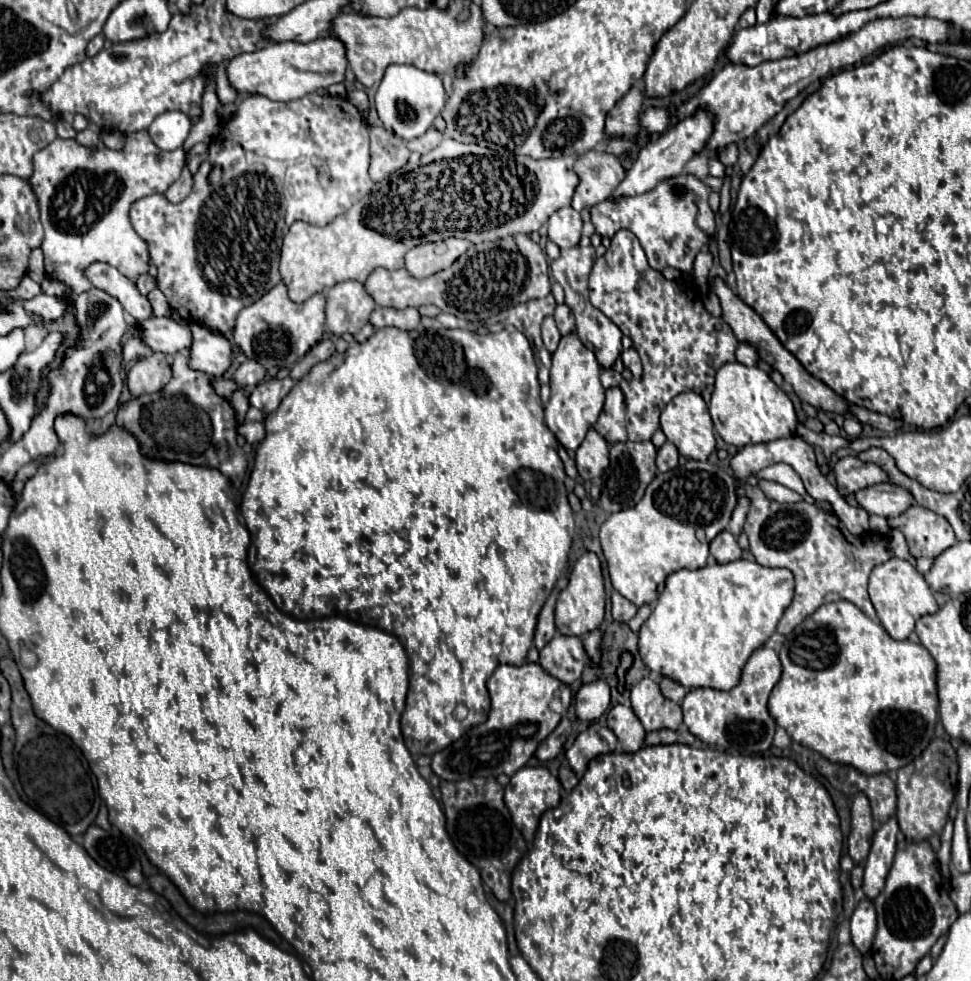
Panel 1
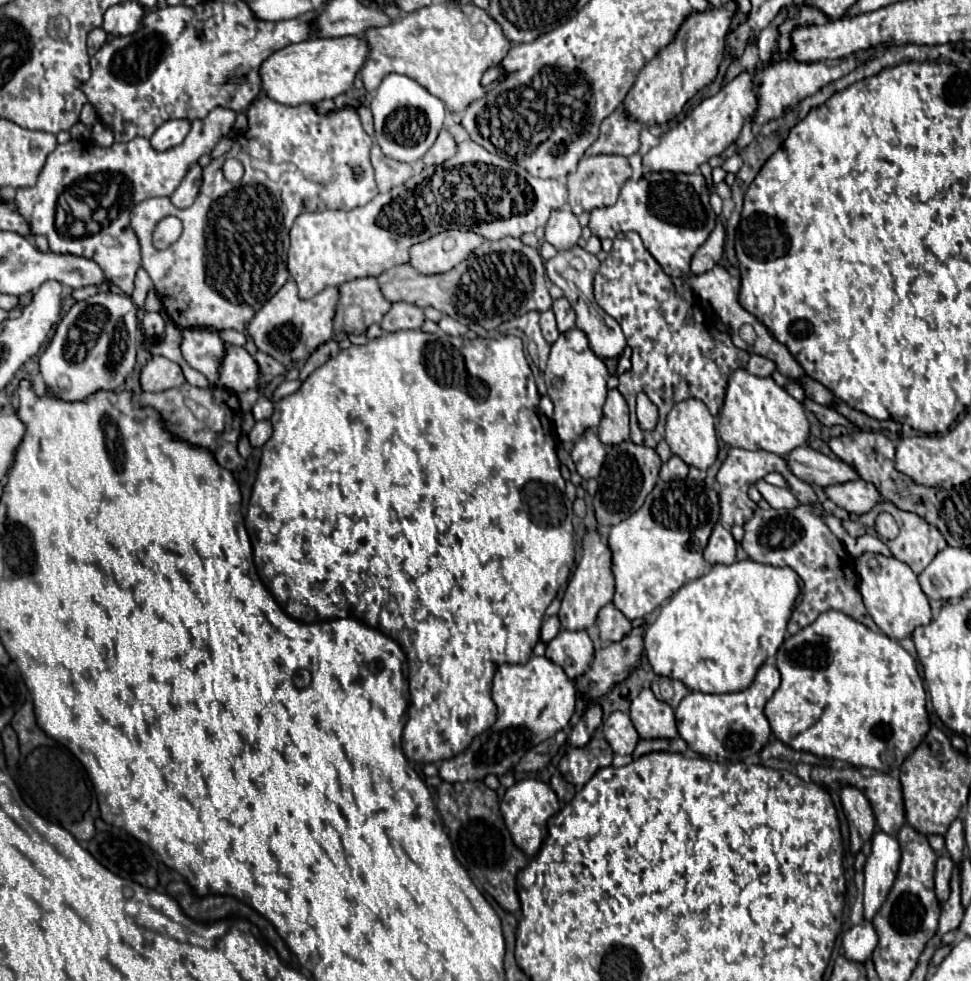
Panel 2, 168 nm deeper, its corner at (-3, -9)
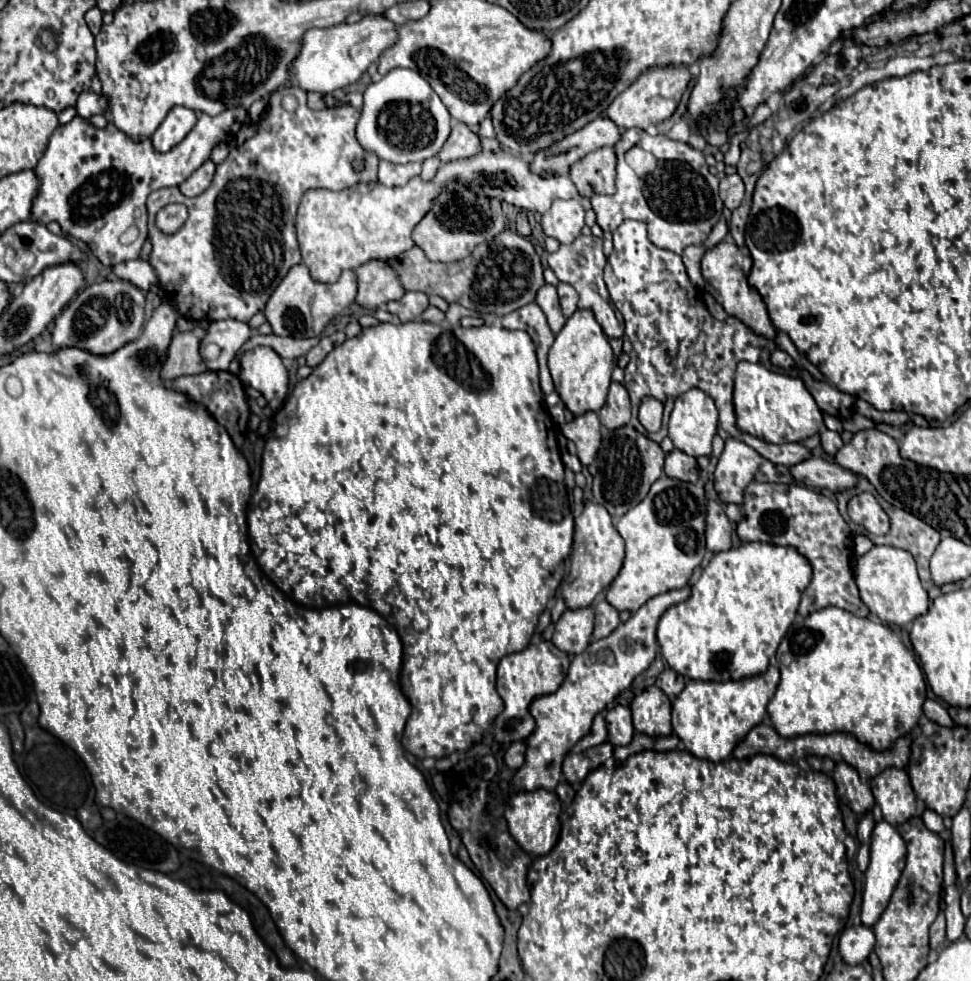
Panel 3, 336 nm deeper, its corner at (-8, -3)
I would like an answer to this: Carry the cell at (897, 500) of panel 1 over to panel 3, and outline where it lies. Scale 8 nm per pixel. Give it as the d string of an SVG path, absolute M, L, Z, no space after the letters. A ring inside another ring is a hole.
M809 457L797 465L791 465L789 471L793 479L805 487L829 489L829 491L845 491L857 485L857 475L839 467L837 463L829 463L819 457Z

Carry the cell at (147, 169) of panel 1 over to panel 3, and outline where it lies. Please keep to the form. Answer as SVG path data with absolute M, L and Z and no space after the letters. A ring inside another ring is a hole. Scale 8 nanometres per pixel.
M243 107L227 108L215 117L201 113L197 125L189 131L189 137L171 151L157 153L151 141L135 143L113 123L105 129L97 129L87 119L75 115L67 125L59 125L53 131L47 151L35 167L41 185L31 219L39 223L57 221L63 233L85 241L103 265L137 259L143 241L147 239L145 201L149 193L161 187L181 185L211 157L211 149L221 141L229 141L233 129L237 133L243 123ZM131 225L139 229L139 237L133 243L123 245L119 239Z

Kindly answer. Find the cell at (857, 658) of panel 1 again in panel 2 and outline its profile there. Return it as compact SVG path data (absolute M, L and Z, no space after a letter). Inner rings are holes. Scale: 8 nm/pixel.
M826 611L826 613L822 613L812 625L804 627L802 631L798 631L790 639L786 639L782 643L780 651L778 651L778 671L782 675L782 683L780 683L778 691L766 703L764 713L766 713L768 721L770 721L770 727L772 727L774 735L784 745L792 747L794 751L806 751L806 753L812 753L812 755L816 755L820 759L824 759L824 757L838 759L838 761L844 761L844 763L854 765L854 767L868 767L868 769L876 769L876 771L890 771L890 769L900 767L900 763L920 745L920 739L924 739L924 735L930 731L930 721L928 721L928 711L926 711L926 691L924 691L922 677L918 675L916 659L898 641L868 629L866 625L854 621L852 617L844 615L842 611Z

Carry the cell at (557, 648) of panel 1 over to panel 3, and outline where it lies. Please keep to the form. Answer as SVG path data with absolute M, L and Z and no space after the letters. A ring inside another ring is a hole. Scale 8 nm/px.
M593 607L567 609L555 623L553 643L569 655L583 653L591 643L593 633Z

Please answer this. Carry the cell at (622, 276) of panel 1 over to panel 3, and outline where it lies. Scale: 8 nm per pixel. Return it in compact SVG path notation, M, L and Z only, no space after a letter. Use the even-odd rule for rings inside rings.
M623 221L619 225L619 229L613 233L613 255L607 257L607 265L605 265L605 283L611 295L613 305L619 309L619 313L623 315L625 321L625 335L631 341L631 353L629 353L629 363L625 367L625 389L629 391L631 403L633 403L633 415L631 415L631 425L643 433L645 437L661 443L663 437L667 437L667 419L669 413L673 409L673 401L689 391L691 387L697 387L701 391L705 391L717 405L719 411L719 425L735 439L747 443L749 447L753 447L761 457L773 461L775 465L795 465L807 457L811 457L811 453L801 445L801 443L781 443L781 445L773 445L767 441L761 441L759 437L753 437L749 433L743 433L737 429L735 425L735 411L733 411L733 375L735 375L735 367L739 361L743 359L755 359L755 363L769 363L769 357L775 349L775 341L761 337L757 333L753 333L753 329L749 329L743 321L739 321L737 317L727 317L725 321L717 321L715 317L711 317L711 313L707 311L705 303L697 297L697 291L693 289L693 283L687 277L685 265L681 261L681 257L673 251L667 249L659 249L655 247L649 239L647 239L647 229L645 223L641 221ZM645 397L653 397L657 401L663 403L665 413L663 413L663 427L657 433L647 433L645 427L639 423L637 419L637 409L641 405L641 399Z

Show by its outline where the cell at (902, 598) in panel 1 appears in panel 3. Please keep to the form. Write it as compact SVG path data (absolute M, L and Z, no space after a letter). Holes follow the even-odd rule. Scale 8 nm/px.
M885 545L871 547L865 555L857 557L855 583L859 587L861 601L883 623L907 625L915 617L923 615L927 611L927 607L929 607L929 597L927 597L927 591L923 589L923 585L919 581L913 555L903 551L903 549L885 547Z

